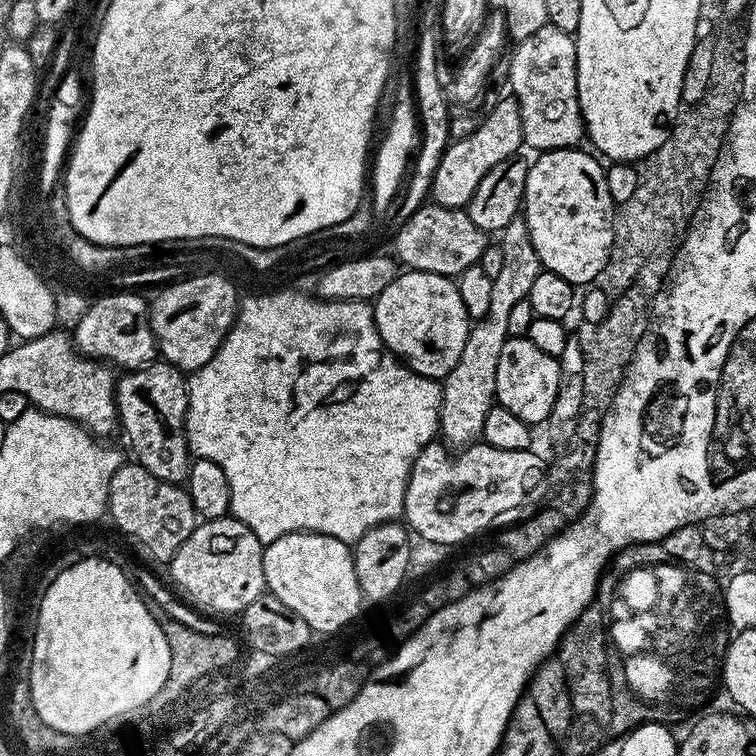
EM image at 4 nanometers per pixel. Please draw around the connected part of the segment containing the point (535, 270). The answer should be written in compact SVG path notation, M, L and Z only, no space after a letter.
M523 218L512 220L510 226L498 233L498 247L502 250L502 271L492 278L490 310L483 320L475 321L469 327L462 355L454 362L454 370L442 380L438 432L456 450L477 443L484 435L486 414L490 414L496 400L498 358L502 358L502 346L510 338L510 310L517 302L528 299L530 286L534 286L534 278L542 271L538 250L534 250L534 242L530 242L530 230Z

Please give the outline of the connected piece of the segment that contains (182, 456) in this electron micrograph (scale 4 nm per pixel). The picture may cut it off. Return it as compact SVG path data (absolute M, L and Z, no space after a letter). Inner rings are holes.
M153 362L146 368L125 371L116 381L116 414L119 427L132 443L135 463L162 482L183 485L188 479L190 453L184 423L188 413L188 381L172 364Z

